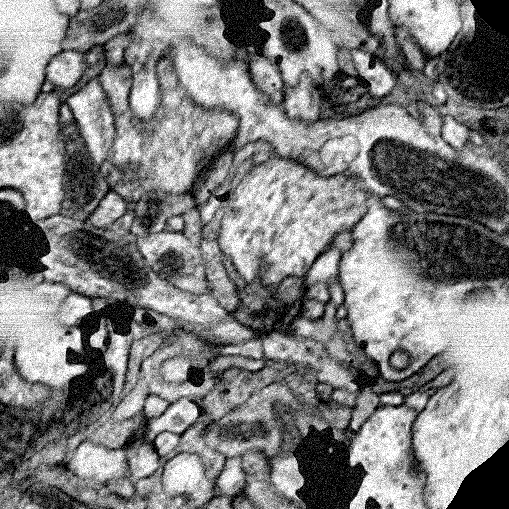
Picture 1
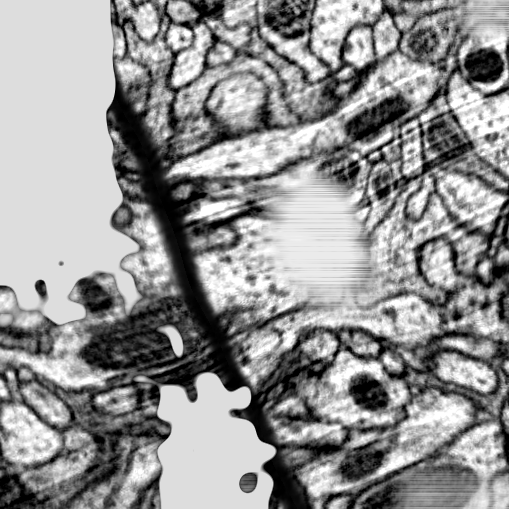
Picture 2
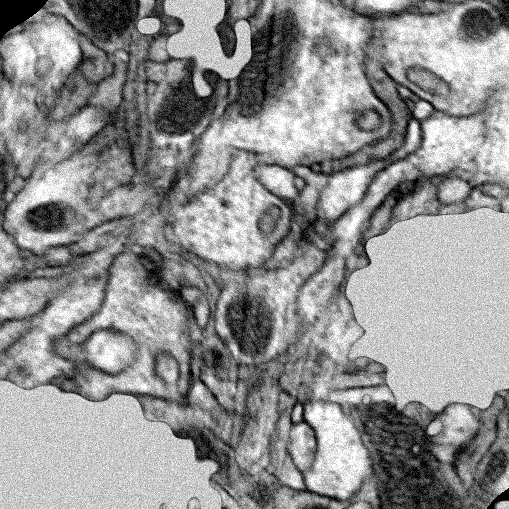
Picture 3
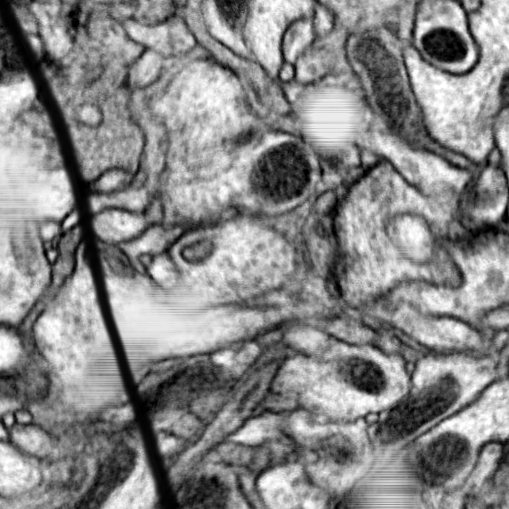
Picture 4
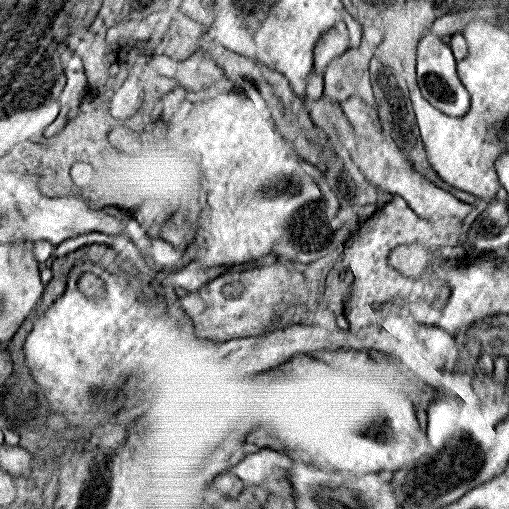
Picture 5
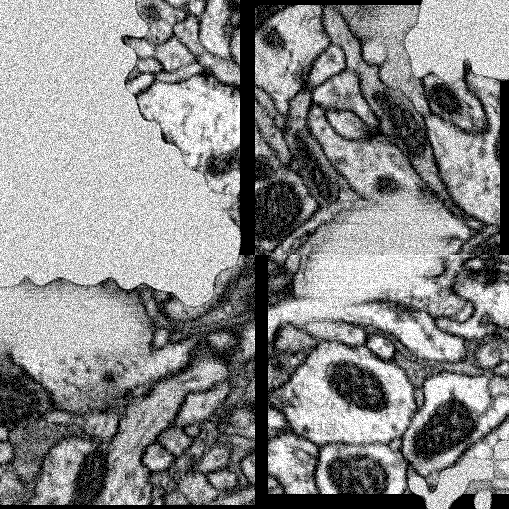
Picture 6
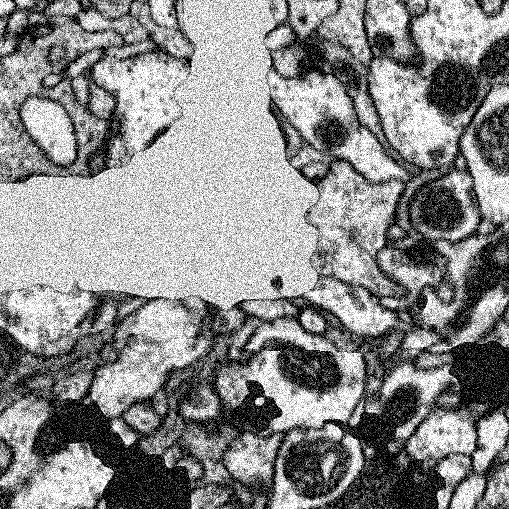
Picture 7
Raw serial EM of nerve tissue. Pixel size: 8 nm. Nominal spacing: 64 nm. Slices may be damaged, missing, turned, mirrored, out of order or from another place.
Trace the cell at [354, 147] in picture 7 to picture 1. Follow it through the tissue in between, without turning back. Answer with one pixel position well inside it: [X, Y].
[92, 113]

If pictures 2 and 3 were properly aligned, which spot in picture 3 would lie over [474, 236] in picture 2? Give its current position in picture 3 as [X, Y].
[94, 396]

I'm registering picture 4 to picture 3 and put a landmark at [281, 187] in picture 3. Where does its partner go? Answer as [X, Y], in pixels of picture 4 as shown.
[166, 267]

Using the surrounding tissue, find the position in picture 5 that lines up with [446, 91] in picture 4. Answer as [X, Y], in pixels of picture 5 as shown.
[446, 132]

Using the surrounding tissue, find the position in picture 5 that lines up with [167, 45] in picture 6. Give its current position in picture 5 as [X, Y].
[189, 61]

